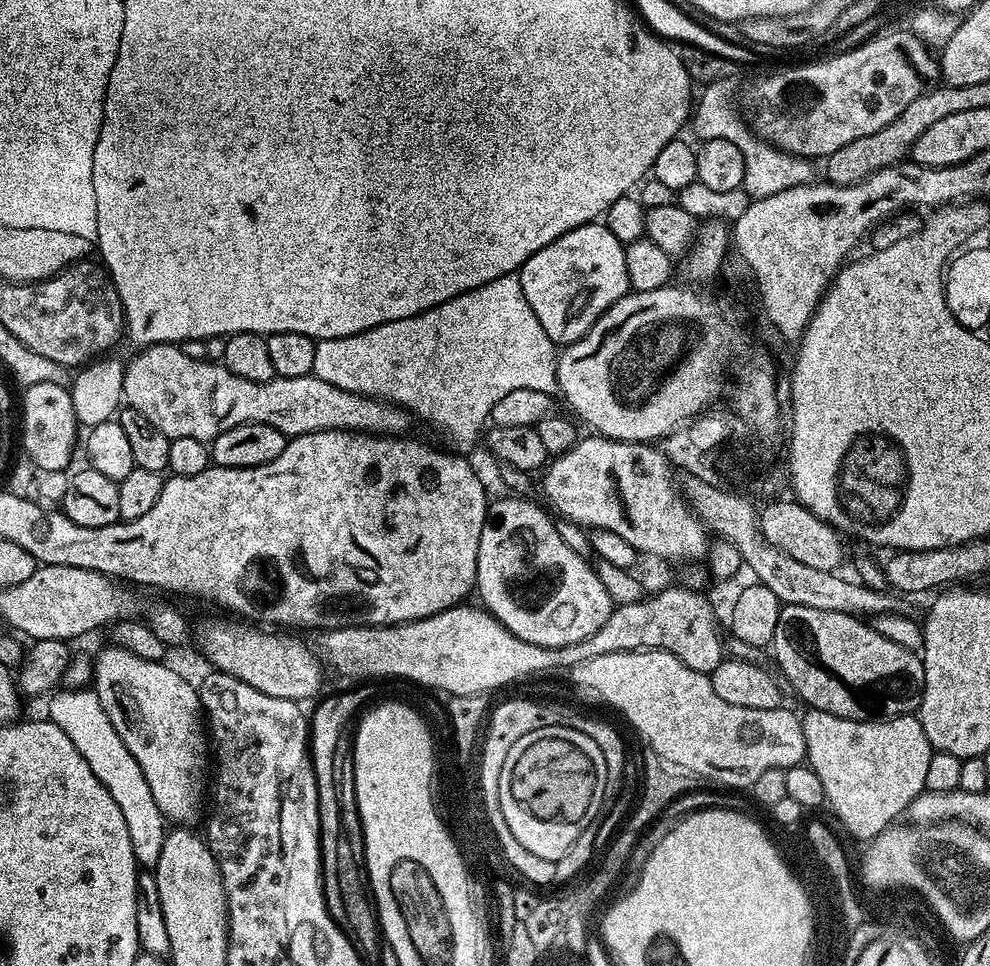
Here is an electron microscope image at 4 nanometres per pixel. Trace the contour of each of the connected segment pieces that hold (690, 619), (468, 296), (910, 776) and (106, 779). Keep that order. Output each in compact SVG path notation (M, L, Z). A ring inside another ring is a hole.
M687 586L664 588L630 605L615 605L610 618L606 618L605 624L590 638L561 648L543 648L526 642L504 627L491 612L470 605L461 602L455 608L421 620L407 620L404 624L329 628L317 635L320 637L315 647L327 667L337 668L344 676L401 676L404 680L437 688L449 697L491 693L492 688L512 684L535 672L548 672L551 668L571 670L578 662L598 658L598 654L641 650L669 652L690 666L690 670L705 674L711 674L726 656L709 597Z
M513 274L494 278L494 282L458 294L450 298L450 302L442 302L422 314L398 318L398 322L386 322L346 338L317 340L312 375L322 378L322 382L330 382L330 386L338 386L338 390L350 390L372 400L395 404L415 419L417 416L433 424L461 448L457 448L461 453L468 454L476 444L480 427L482 432L494 406L498 406L498 401L506 398L510 390L557 391L557 355L558 346L550 334L542 330L538 314L530 310L530 302L526 302L526 294L522 294L519 275Z
M807 709L800 725L806 742L806 763L822 778L822 790L827 807L832 807L840 824L856 840L873 840L888 825L899 821L908 808L926 789L926 769L930 767L933 746L922 730L922 722L915 715L889 715L888 720L852 719Z
M57 691L51 697L53 700L46 712L47 719L53 720L62 730L62 734L66 734L66 738L70 738L74 746L78 746L78 754L86 758L90 770L94 770L102 786L110 790L110 798L118 802L122 818L126 818L126 830L130 830L130 842L134 846L137 865L154 866L158 862L158 856L162 854L166 821L158 810L158 802L154 802L154 794L150 792L150 782L146 782L142 774L142 766L138 766L134 754L126 750L126 742L122 742L110 718L106 718L106 710L102 710L102 702L95 691L63 691Z

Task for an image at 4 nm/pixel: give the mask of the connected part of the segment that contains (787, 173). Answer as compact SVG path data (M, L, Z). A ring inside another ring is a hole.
M727 80L709 83L704 93L699 93L694 104L694 115L690 120L690 128L696 131L697 141L722 138L726 142L734 142L738 150L742 150L744 159L743 191L749 192L749 197L761 200L770 194L778 194L782 190L790 190L799 184L809 183L813 179L811 159L794 156L784 152L774 144L768 143L752 131L745 117L732 105L732 84Z

